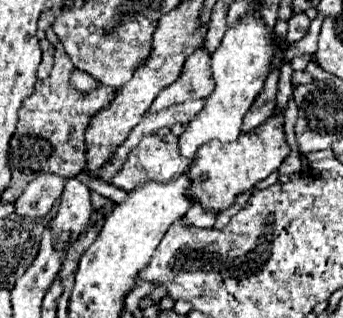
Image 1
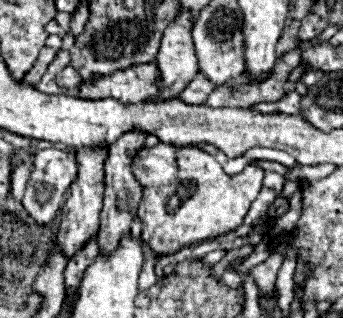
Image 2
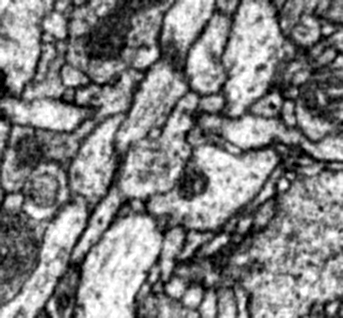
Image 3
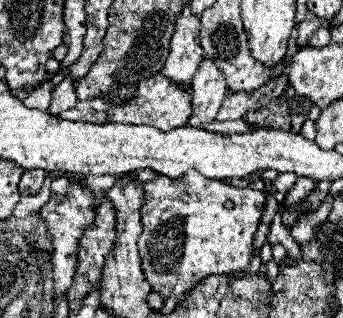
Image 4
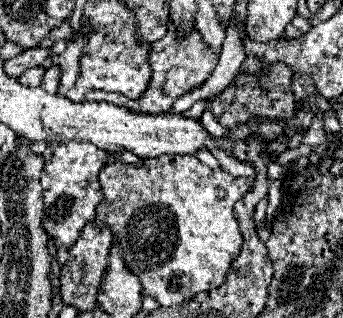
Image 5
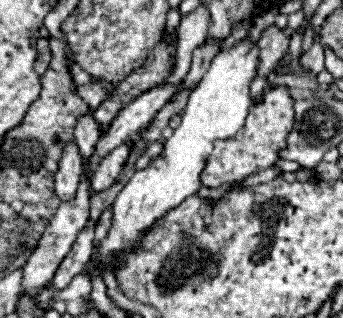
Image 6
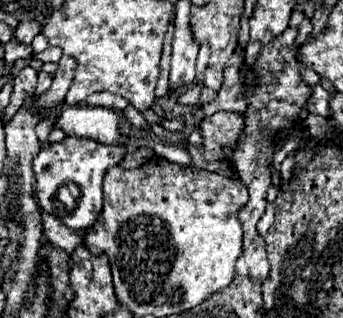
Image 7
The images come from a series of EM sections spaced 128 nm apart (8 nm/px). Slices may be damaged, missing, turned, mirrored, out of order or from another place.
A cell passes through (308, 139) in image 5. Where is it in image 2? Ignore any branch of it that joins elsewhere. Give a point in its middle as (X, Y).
(341, 99)

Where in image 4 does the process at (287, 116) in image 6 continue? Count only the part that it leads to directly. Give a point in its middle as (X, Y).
(189, 235)

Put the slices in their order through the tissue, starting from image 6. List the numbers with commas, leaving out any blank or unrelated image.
6, 1, 3, 2, 4, 5, 7

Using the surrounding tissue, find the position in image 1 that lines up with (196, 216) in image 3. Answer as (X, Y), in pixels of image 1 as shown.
(196, 216)

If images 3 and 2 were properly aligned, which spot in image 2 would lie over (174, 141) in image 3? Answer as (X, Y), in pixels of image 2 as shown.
(174, 141)

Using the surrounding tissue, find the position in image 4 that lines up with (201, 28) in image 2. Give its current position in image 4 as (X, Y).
(202, 50)

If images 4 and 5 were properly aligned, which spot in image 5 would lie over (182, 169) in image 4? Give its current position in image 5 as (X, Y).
(178, 146)

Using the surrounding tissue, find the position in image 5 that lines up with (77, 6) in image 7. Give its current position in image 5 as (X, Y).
(71, 11)

